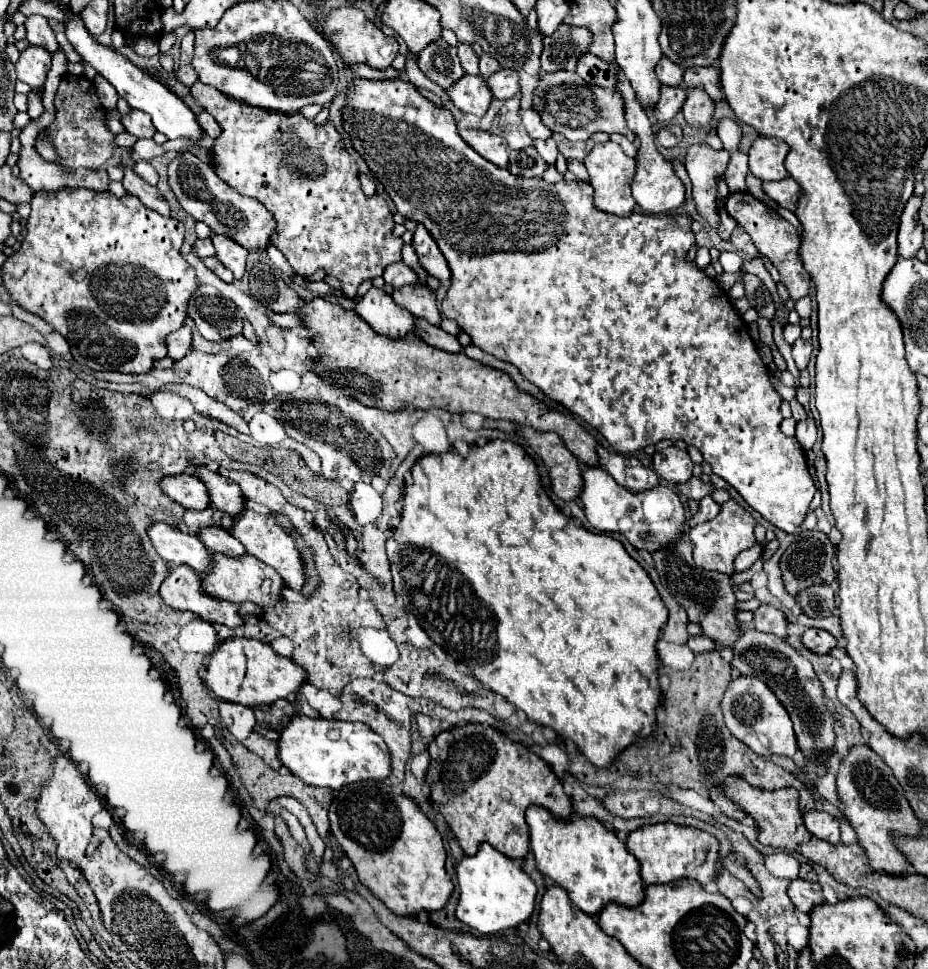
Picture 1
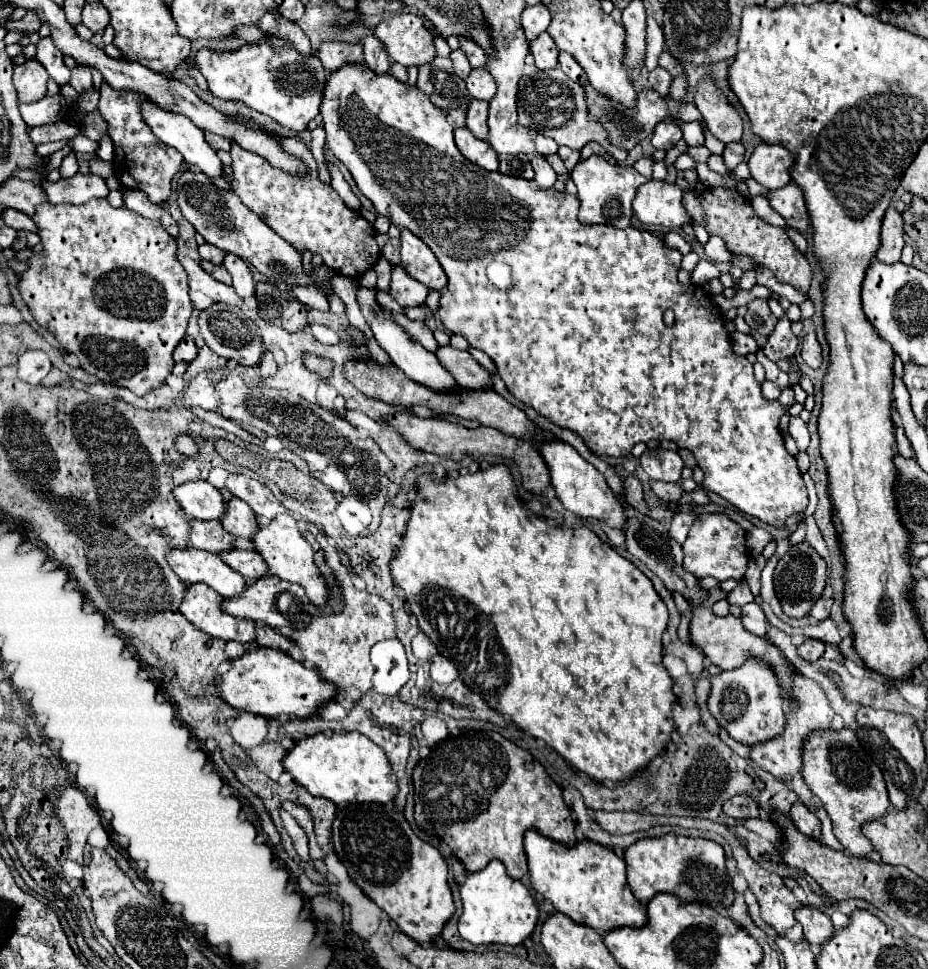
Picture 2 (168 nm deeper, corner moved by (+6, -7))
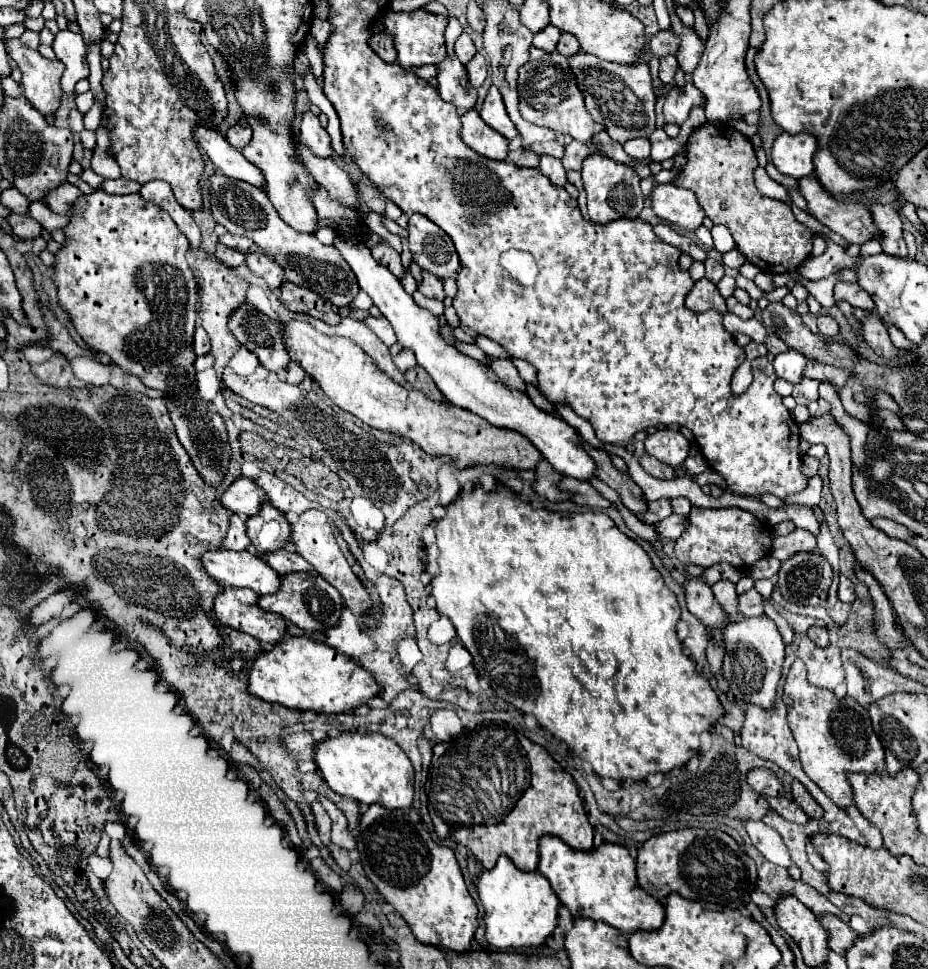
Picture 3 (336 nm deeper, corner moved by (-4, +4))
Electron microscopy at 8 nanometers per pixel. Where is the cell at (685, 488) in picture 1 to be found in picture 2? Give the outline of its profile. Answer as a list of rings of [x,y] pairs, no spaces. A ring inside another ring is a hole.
[[[651,481],[651,489],[653,489],[653,493],[655,493],[657,497],[661,497],[661,499],[663,499],[663,501],[667,501],[667,503],[671,503],[671,501],[679,503],[679,501],[681,501],[681,497],[685,495],[685,491],[683,491],[681,483]]]

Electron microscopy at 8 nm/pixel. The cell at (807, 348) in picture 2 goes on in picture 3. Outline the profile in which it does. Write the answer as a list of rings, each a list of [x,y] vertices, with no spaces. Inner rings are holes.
[[[819,316],[817,318],[817,326],[819,326],[819,332],[825,336],[825,338],[835,338],[837,334],[839,334],[839,324],[837,324],[837,320],[833,318],[833,316]]]

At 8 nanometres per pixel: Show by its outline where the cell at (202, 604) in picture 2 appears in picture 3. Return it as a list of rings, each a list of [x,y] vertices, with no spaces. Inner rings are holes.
[[[225,588],[215,598],[215,614],[223,626],[241,630],[259,642],[277,644],[285,636],[287,622],[277,614],[267,614],[259,606],[259,596],[247,588]]]

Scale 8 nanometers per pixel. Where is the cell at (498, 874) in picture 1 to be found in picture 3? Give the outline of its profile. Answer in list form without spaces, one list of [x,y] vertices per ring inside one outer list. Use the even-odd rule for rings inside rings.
[[[507,856],[497,860],[497,866],[485,870],[477,882],[479,898],[485,906],[485,938],[495,948],[537,948],[557,926],[559,900],[547,878],[539,872],[521,872]]]

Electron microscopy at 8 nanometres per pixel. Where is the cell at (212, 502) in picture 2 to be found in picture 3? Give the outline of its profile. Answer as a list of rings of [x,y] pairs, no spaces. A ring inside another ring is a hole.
[[[239,478],[231,484],[231,488],[221,496],[223,506],[231,510],[233,514],[247,514],[253,516],[257,510],[261,510],[263,502],[267,502],[267,494],[257,486],[255,480]]]

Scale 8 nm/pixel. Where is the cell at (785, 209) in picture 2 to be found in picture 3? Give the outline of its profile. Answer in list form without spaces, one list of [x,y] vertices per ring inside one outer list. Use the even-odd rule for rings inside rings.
[[[809,176],[809,178],[801,178],[799,180],[799,192],[805,196],[807,204],[809,204],[809,210],[815,214],[815,218],[825,224],[827,228],[831,228],[833,232],[841,234],[849,244],[865,244],[869,240],[877,240],[879,238],[879,228],[875,226],[875,220],[873,220],[873,214],[857,204],[857,202],[839,202],[833,194],[829,194],[821,182],[817,180],[817,176]]]

